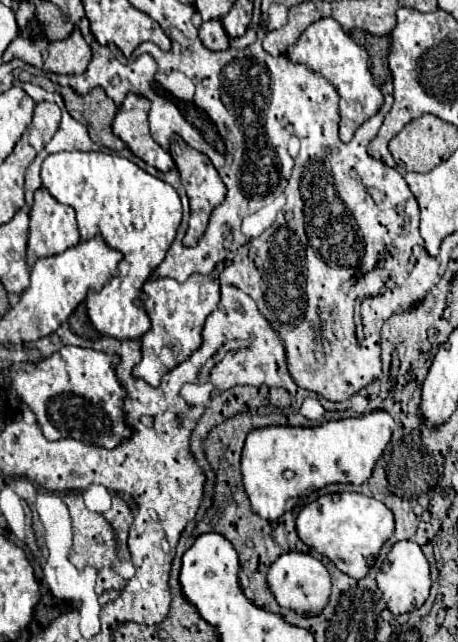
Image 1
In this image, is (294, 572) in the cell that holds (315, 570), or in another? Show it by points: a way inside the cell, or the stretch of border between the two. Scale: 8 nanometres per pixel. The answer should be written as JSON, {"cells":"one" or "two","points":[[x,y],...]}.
{"cells":"one","points":[[306,567]]}

